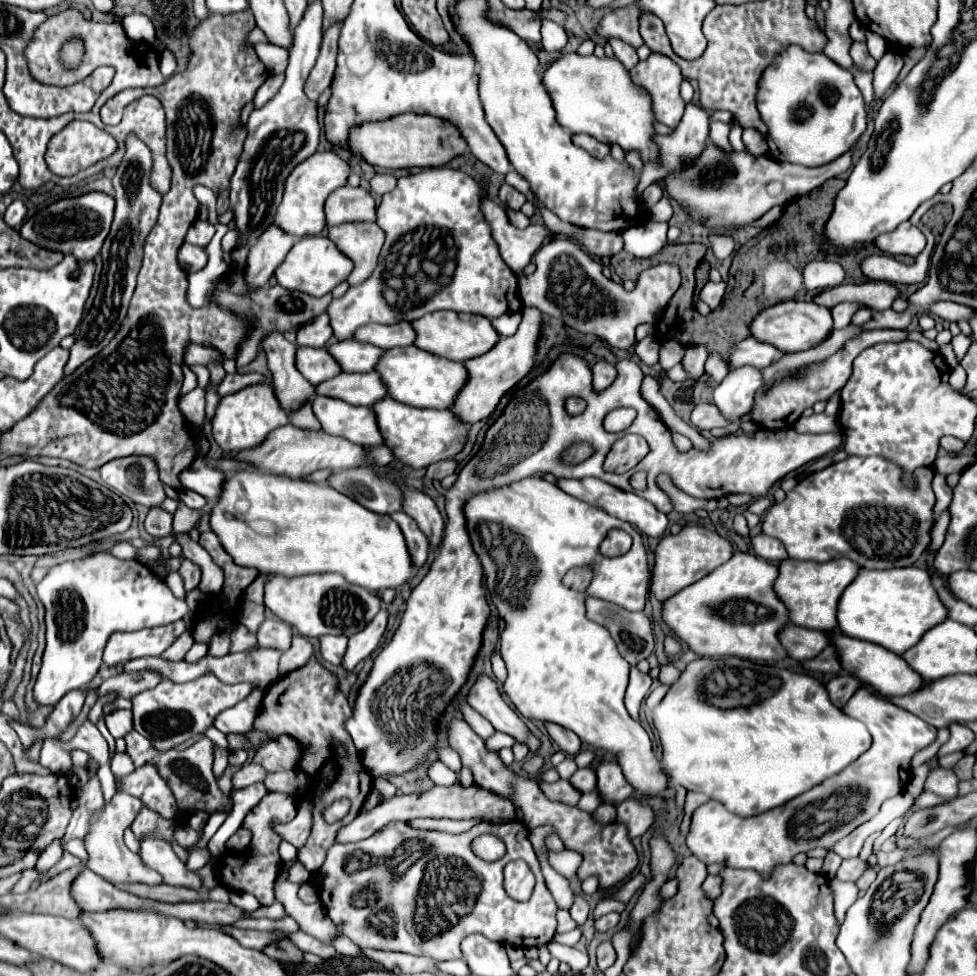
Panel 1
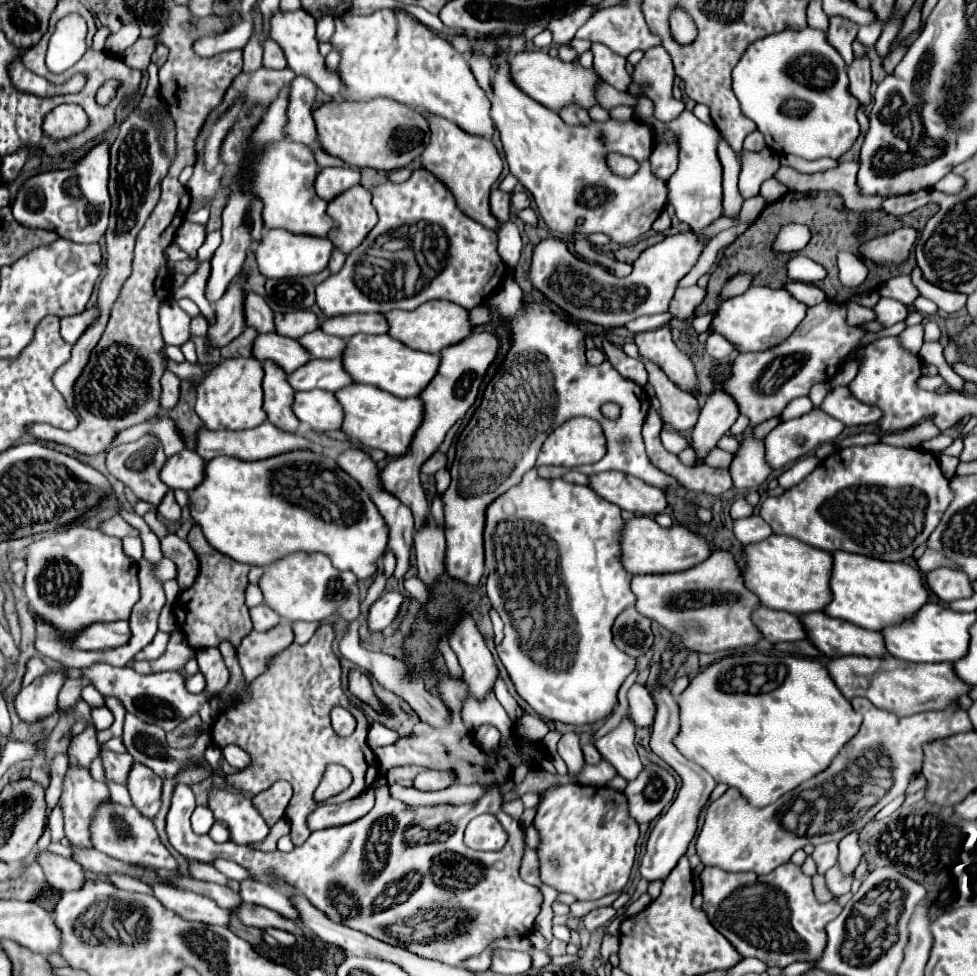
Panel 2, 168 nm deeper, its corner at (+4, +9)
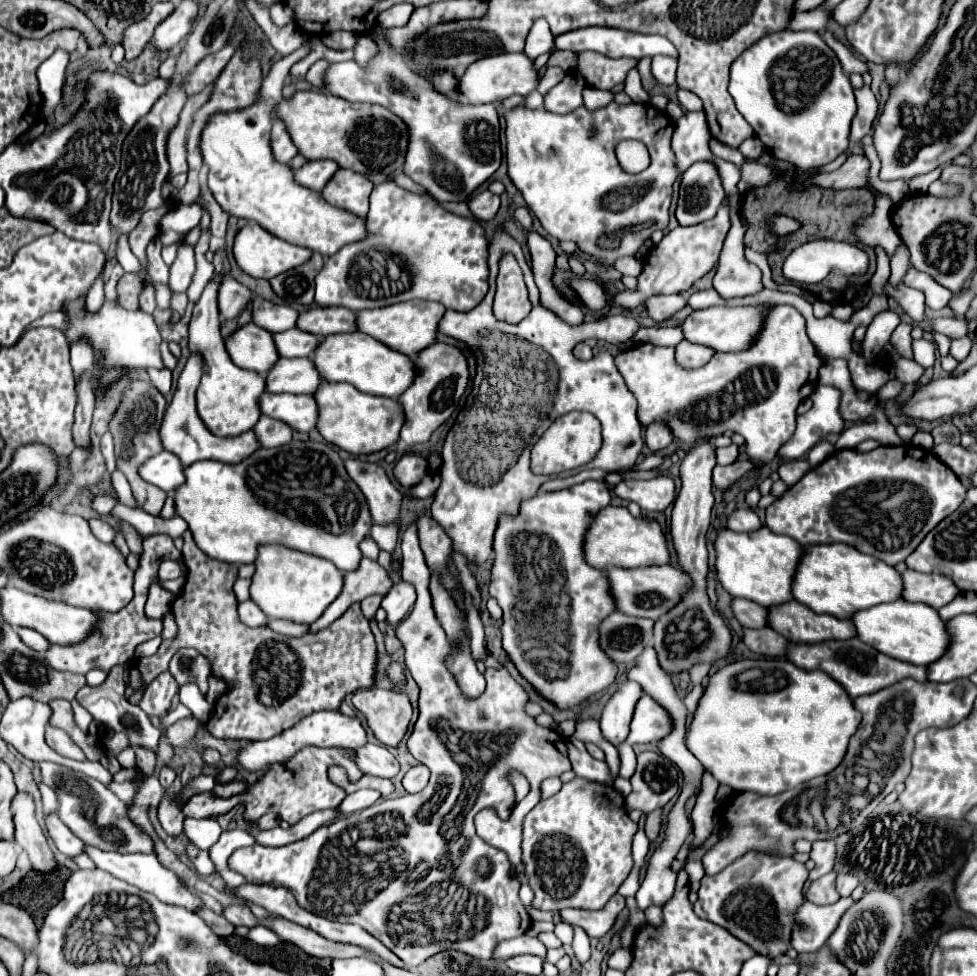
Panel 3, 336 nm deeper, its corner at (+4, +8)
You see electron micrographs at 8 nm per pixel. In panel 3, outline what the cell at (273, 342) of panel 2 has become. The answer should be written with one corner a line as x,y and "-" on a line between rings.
253,322
229,334
225,338
225,350
229,350
233,364
259,374
267,374
279,358
273,336
263,328
257,328

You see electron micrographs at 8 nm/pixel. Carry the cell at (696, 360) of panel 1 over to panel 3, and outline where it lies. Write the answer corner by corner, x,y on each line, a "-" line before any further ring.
739,196
727,198
731,204
731,230
725,238
721,258
717,262
717,272
713,278
713,288
723,298
735,296
749,296
763,290
761,284
761,270
747,261
743,256
743,234
745,234
745,220
739,216

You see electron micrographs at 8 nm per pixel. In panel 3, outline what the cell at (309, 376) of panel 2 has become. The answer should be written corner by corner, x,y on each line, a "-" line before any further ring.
279,358
277,364
265,376
267,392
289,392
289,394
313,394
321,378
309,358

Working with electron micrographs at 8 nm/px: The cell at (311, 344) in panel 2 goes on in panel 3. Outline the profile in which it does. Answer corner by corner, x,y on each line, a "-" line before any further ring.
291,328
285,332
273,334
273,342
277,348
277,354
283,358
299,358
299,356
311,356
317,348
319,338
309,336
307,332
301,332
299,328

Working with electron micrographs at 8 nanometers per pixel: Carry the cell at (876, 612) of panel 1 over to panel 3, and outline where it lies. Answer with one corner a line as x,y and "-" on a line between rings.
809,544
803,548
795,578
793,578
793,598
817,614
831,614
835,618
851,618
855,612
893,602
901,598
901,574
877,560
875,556
865,556
849,544

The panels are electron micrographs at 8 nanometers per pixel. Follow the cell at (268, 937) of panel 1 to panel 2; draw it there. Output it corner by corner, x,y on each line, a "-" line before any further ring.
153,885
153,893
167,909
175,911
187,921
201,921
207,925
229,927
229,911
221,909
215,901
203,895
183,891
171,885

